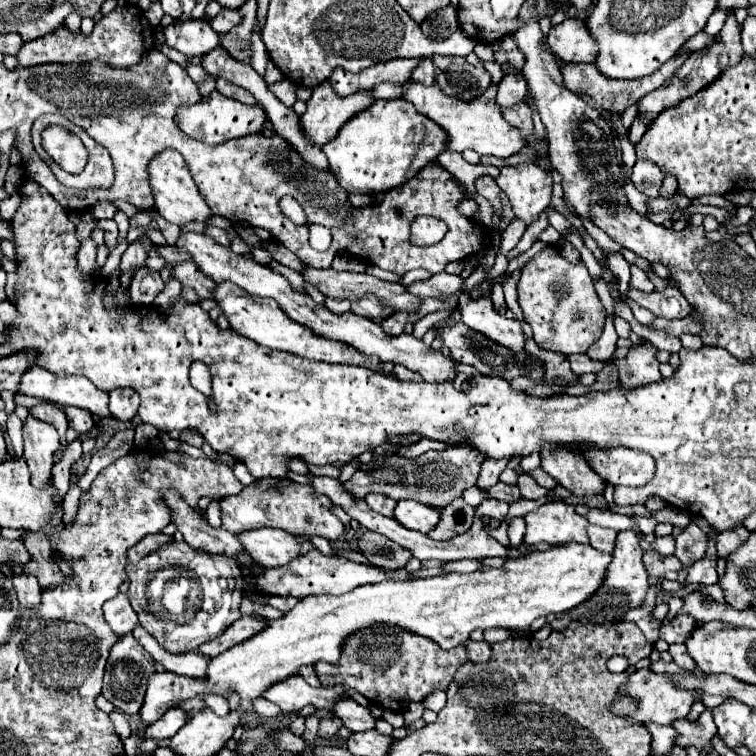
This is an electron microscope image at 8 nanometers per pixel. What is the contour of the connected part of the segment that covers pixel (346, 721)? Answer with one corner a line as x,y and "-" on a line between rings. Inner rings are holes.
339,697
339,701
335,701
335,705
331,707
329,713
333,717
339,717
343,721
343,725
355,733
369,731
375,725
375,717
369,713
369,709
347,697

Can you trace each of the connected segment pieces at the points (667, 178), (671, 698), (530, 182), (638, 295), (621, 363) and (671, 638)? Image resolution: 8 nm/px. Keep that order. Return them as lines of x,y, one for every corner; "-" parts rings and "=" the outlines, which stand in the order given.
663,173
663,185
659,189
659,195
665,199
671,199
677,193
677,181
669,173
=
639,669
635,673
631,673
629,677
629,683
621,689
621,697
615,699
615,703
611,705
613,713
621,715
621,717
631,717
635,721
643,721
643,723
661,723
661,725
669,725
671,721
675,719
681,719
681,717
687,717
693,703
701,701
701,695
699,691
689,691
689,689
683,689
683,687
677,687
667,675
657,675
653,673
651,669
=
535,163
501,167
497,185
501,187
501,191
507,193
515,217
519,217
525,223
533,223
539,217
539,213
551,205
551,171
=
667,287
663,293
645,293
639,289
629,289
629,297
663,319
683,319
691,315
691,303
685,301
683,293
679,293
677,287
=
647,343
647,345
631,347
625,359
611,359
607,363
617,365
621,387
633,389
633,387
657,383
663,379
659,373
659,361
655,355
657,355
657,347
=
677,615
673,621
663,623
659,637
663,641
671,643
683,643
687,639
687,635
695,629
695,619
691,615

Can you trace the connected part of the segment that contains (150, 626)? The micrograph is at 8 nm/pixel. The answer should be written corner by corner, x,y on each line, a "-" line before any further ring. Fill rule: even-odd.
171,541
153,555
147,555
137,563
127,563
127,577
131,605
139,615
141,627
145,627
147,633
153,635
169,653
195,651
201,643
219,637
233,621
241,617
239,605
243,601
243,579
241,567
233,557
207,555
199,549
191,549
187,543

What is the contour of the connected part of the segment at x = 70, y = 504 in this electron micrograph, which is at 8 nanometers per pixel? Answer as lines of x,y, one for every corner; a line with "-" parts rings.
72,473
70,477
69,491
63,500
63,511
65,511
65,513
63,513
63,523
71,523
73,517
75,517
75,513
77,513
79,499
83,493
77,485
78,481
79,476

